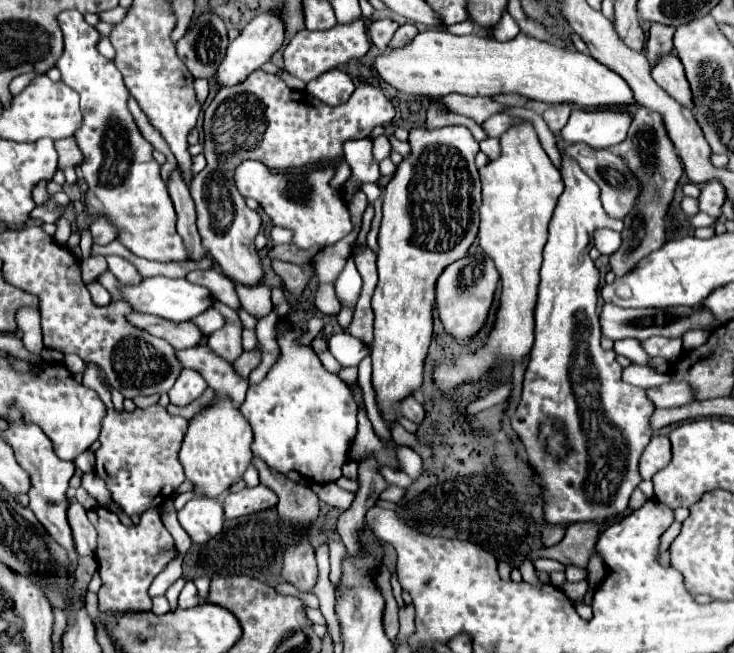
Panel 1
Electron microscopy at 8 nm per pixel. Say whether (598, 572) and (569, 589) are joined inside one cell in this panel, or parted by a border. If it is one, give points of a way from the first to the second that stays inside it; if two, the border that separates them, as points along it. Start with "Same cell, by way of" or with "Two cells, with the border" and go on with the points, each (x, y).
Two cells, with the border (581, 601), (581, 599), (584, 597), (584, 594), (586, 594), (588, 589), (587, 581), (585, 581)

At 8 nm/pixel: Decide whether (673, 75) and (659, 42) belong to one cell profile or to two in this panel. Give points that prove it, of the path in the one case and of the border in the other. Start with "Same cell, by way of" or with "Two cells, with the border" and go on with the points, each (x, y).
Two cells, with the border (651, 67), (654, 67), (654, 64), (656, 64), (657, 57), (663, 56), (665, 53), (674, 50)

